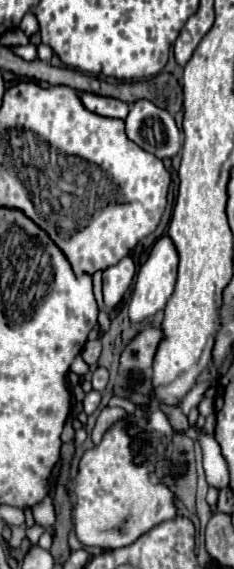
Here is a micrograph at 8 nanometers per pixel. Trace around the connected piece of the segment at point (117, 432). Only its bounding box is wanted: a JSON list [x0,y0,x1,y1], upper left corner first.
[73,416,175,550]

